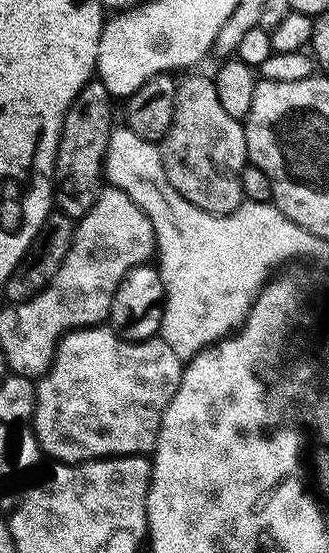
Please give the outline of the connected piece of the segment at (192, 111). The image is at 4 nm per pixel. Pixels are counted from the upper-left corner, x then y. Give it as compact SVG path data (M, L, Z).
M195 74L184 75L187 77L177 83L173 122L169 122L169 130L157 145L165 177L177 194L201 210L224 216L244 203L241 170L249 163L244 121L233 117L221 106L217 86L210 75L191 75Z

